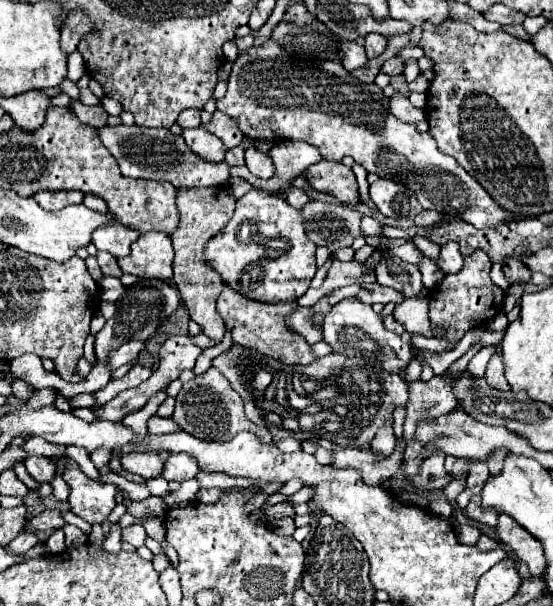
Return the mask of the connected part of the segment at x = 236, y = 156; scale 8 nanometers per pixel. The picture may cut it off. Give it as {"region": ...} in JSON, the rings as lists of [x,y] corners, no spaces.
{"region":[[[245,138],[245,140],[241,142],[241,146],[235,146],[235,148],[231,148],[231,150],[227,152],[227,158],[225,158],[225,162],[227,162],[229,166],[243,166],[243,164],[245,164],[243,152],[245,152],[245,148],[247,148],[249,144],[253,144],[253,140]]]}

